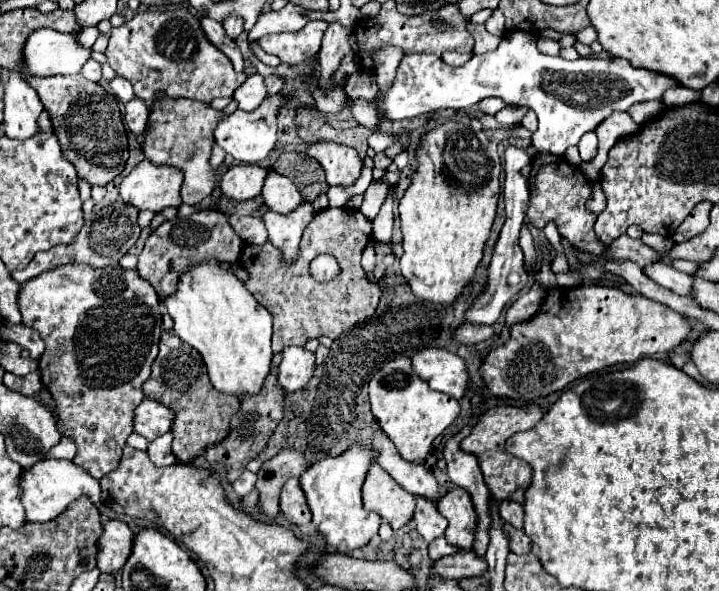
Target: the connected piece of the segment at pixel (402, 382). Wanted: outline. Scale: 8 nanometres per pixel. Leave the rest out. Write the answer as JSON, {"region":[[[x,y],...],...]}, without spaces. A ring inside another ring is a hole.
{"region":[[[397,356],[387,362],[371,378],[369,400],[381,430],[393,440],[397,452],[407,462],[423,460],[431,448],[431,442],[459,416],[459,402],[443,392],[431,390],[425,380],[417,378],[407,356]]]}

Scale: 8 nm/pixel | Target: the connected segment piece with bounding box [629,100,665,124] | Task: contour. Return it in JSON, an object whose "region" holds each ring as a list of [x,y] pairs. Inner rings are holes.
{"region":[[[653,100],[653,102],[639,102],[635,106],[629,108],[629,116],[637,122],[637,124],[643,124],[649,116],[657,114],[661,108],[663,108],[663,100]]]}

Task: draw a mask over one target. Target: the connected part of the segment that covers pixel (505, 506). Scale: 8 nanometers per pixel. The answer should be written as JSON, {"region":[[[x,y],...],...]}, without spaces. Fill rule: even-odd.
{"region":[[[501,502],[499,504],[499,516],[515,526],[515,528],[523,528],[523,506],[517,502]]]}

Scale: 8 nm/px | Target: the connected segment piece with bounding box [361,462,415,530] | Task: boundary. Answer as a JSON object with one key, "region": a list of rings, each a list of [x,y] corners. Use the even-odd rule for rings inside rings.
{"region":[[[377,462],[371,464],[361,494],[363,508],[381,514],[381,520],[385,520],[393,530],[405,526],[413,516],[413,496],[401,486],[397,486],[397,482],[393,482],[393,478]]]}

